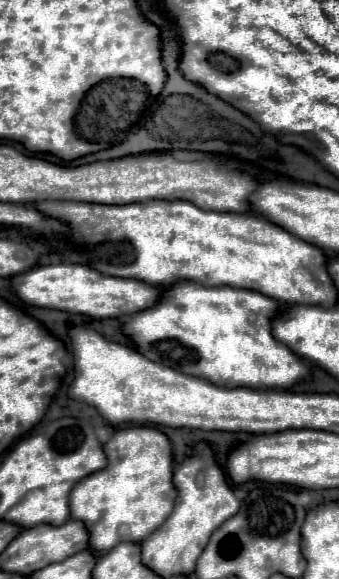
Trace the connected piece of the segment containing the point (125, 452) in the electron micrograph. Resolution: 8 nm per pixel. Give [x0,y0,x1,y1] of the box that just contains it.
[70,418,176,554]

